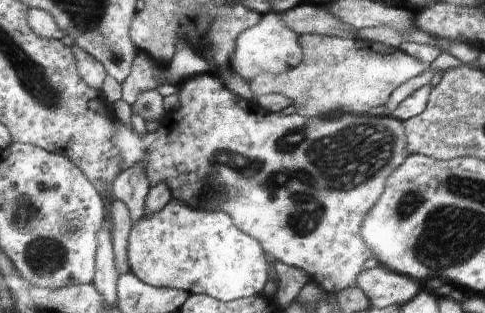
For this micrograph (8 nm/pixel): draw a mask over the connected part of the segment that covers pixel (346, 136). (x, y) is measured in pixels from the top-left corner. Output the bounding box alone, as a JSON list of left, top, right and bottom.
[112,72,409,287]

